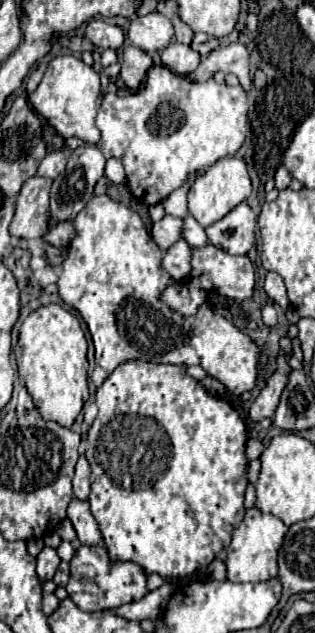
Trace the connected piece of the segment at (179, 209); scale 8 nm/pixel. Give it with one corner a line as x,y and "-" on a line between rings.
190,177
180,189
176,189
170,197
166,197
162,201
162,207
168,215
174,215
174,217
186,217
188,215
188,207
186,207
186,191
190,187
190,183
194,181
194,177

